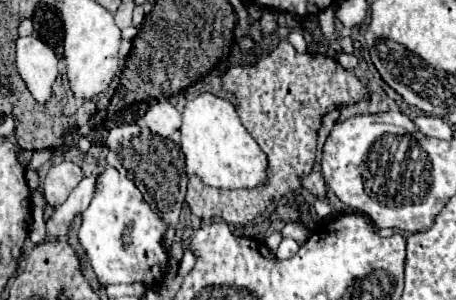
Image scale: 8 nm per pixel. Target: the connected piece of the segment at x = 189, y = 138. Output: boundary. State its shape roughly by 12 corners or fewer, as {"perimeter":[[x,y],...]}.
{"perimeter":[[200,93],[182,111],[188,175],[260,187],[268,159],[236,107]]}

